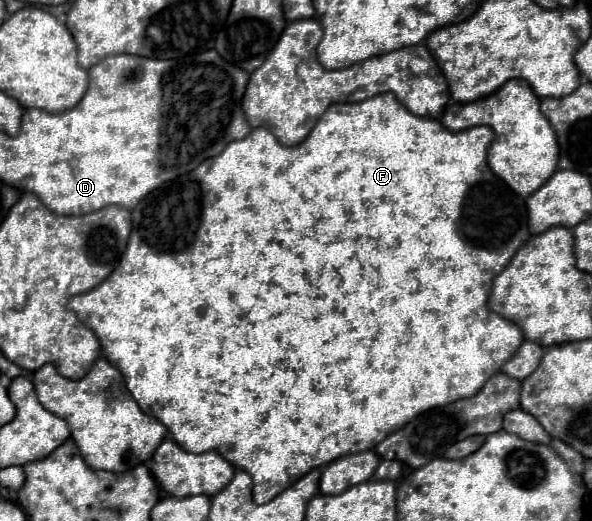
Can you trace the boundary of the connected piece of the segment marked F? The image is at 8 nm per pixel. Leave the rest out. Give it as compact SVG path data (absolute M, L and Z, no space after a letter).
M386 92L386 94L378 94L374 98L362 100L358 104L332 104L328 108L328 112L316 122L316 126L312 128L310 136L298 144L298 146L282 146L270 130L266 128L254 128L244 140L236 140L230 142L224 152L214 158L214 160L204 160L194 172L190 172L190 178L184 184L176 184L174 188L178 192L178 196L174 198L174 214L168 212L160 212L158 214L158 222L166 228L166 236L162 236L162 252L154 252L154 248L150 248L150 244L142 244L142 236L138 236L138 228L132 230L130 240L128 240L128 248L122 254L116 270L96 288L92 288L90 292L78 294L74 296L68 306L76 312L78 320L84 322L88 328L94 330L94 334L100 340L102 352L104 356L122 372L126 386L130 390L130 394L134 396L134 400L138 402L138 406L142 408L142 412L156 416L174 436L174 440L186 448L188 452L208 452L208 450L216 450L220 456L224 456L226 460L230 460L238 470L246 470L252 480L254 480L254 502L256 504L266 504L270 502L274 496L278 496L282 490L286 490L288 486L292 486L298 478L302 478L306 472L310 472L312 468L330 464L332 460L346 456L350 452L362 452L362 450L370 450L376 448L376 444L380 440L384 440L390 432L394 432L396 428L404 426L408 420L412 420L414 416L418 416L420 412L426 412L430 408L436 406L444 406L450 404L454 400L460 398L468 398L474 396L490 376L494 376L500 366L510 360L516 350L520 348L524 336L522 332L508 320L504 320L498 314L492 314L488 310L488 296L490 296L490 288L492 288L492 278L502 272L502 268L508 264L508 260L512 260L514 252L522 246L524 238L522 232L528 230L526 228L526 202L522 196L512 196L514 192L488 168L486 162L486 154L488 154L488 146L494 140L494 132L490 126L474 126L462 132L448 132L444 130L444 126L438 120L430 120L430 118L420 118L414 116L412 112L408 112L394 94Z

